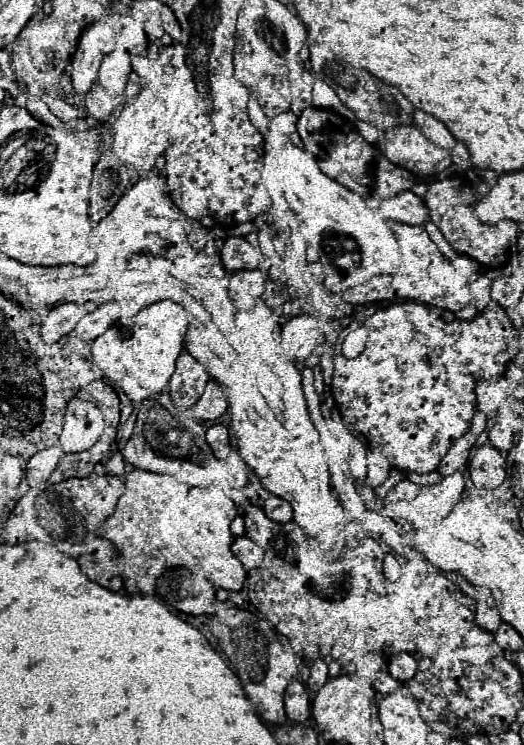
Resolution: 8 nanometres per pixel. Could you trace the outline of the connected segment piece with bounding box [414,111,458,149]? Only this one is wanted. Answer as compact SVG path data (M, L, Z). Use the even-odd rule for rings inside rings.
M416 111L414 123L416 123L416 127L422 129L422 133L424 133L432 143L436 143L436 145L440 145L440 147L444 147L444 149L452 149L452 147L458 143L458 141L454 139L454 135L446 129L446 125L444 125L440 119L436 119L434 115L426 113L426 111Z

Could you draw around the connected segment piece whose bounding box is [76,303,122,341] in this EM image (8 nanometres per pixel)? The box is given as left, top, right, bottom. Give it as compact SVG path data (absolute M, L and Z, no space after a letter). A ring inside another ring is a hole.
M102 303L96 311L86 313L78 325L76 333L88 341L94 341L98 335L102 335L112 323L116 323L122 315L122 309L118 303Z

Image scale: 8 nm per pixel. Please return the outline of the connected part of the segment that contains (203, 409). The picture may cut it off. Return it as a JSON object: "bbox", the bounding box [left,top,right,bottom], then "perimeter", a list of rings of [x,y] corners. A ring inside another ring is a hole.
{"bbox":[194,379,228,419],"perimeter":[[[210,379],[202,397],[198,399],[198,403],[194,407],[194,415],[198,419],[218,419],[226,411],[228,411],[228,399],[226,399],[224,391],[220,389],[218,381]]]}

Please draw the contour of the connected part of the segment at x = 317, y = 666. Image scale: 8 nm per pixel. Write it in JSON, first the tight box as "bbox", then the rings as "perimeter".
{"bbox":[310,659,328,691],"perimeter":[[[316,659],[310,671],[310,689],[318,691],[326,681],[328,681],[328,665],[322,659]]]}

